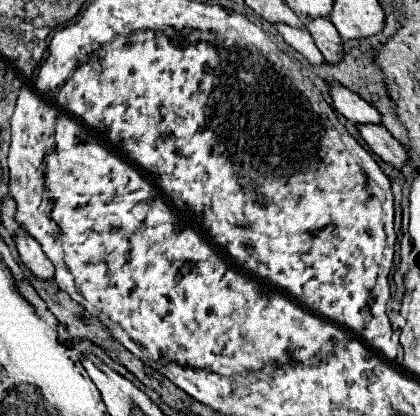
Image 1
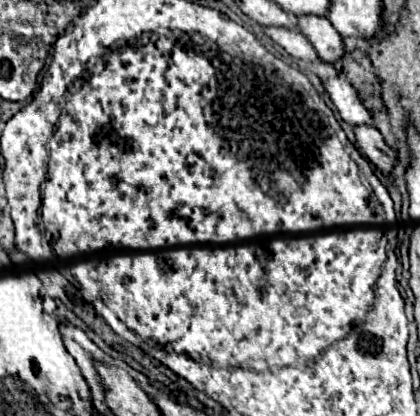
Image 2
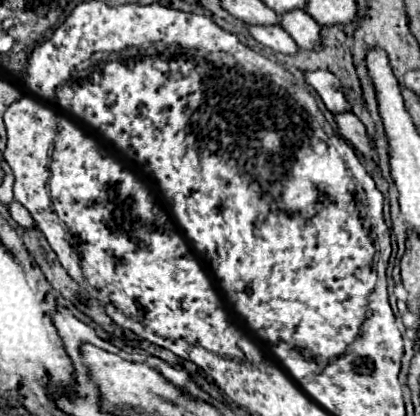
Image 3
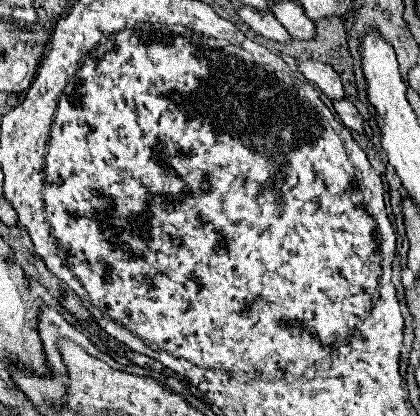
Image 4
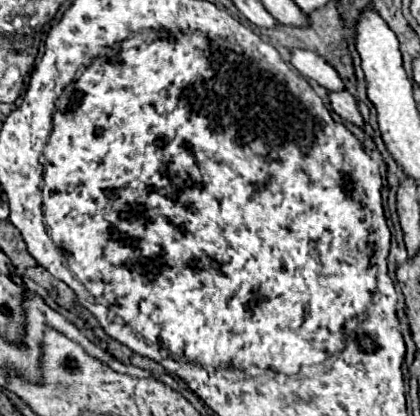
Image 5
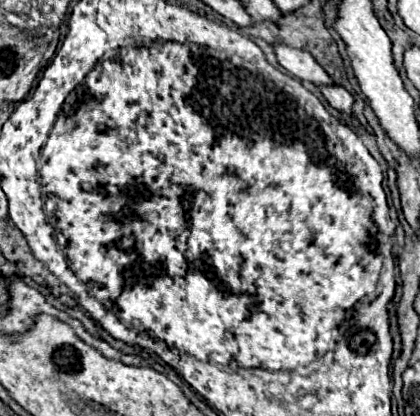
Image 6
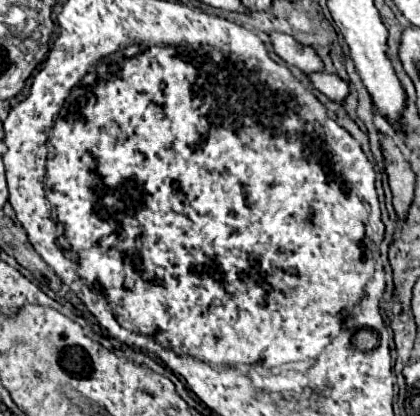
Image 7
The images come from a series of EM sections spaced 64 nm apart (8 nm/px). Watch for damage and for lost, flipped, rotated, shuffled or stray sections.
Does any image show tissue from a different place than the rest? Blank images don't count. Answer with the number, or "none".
none

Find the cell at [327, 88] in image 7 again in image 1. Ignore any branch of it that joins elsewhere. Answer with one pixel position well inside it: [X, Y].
[386, 147]

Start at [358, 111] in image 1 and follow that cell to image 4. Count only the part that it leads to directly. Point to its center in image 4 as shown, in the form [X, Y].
[327, 80]

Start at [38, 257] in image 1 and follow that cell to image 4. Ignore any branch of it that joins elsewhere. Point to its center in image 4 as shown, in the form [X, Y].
[5, 212]

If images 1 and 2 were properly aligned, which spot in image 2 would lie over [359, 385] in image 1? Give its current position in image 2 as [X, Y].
[351, 388]

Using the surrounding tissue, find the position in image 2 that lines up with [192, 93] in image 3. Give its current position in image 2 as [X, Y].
[206, 86]

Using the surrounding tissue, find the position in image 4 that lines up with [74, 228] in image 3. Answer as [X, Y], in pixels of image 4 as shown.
[64, 237]

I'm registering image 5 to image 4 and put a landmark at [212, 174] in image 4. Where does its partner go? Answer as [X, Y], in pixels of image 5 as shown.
[208, 169]

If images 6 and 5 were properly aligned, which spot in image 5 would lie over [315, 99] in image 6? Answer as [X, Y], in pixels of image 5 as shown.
[315, 97]

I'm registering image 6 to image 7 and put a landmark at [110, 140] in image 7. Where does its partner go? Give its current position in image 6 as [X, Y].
[114, 143]

